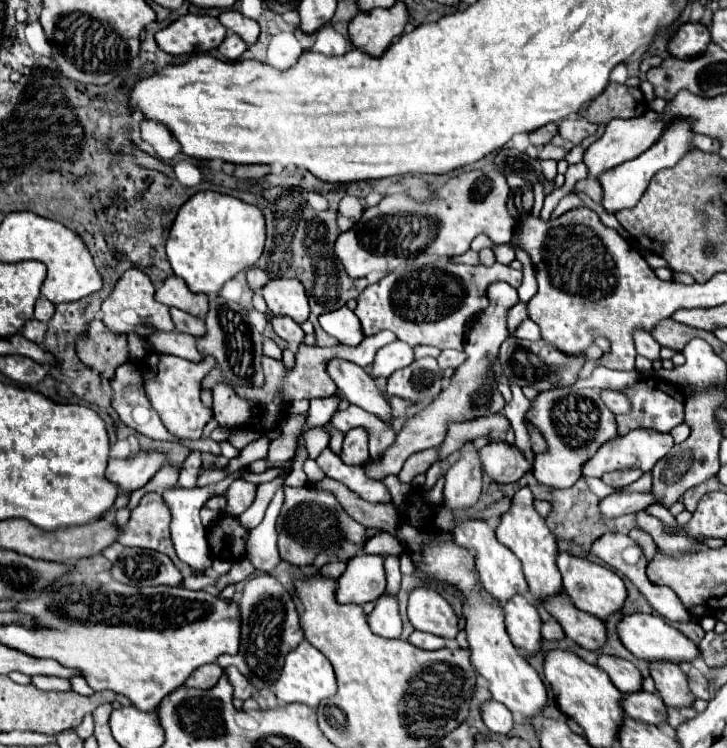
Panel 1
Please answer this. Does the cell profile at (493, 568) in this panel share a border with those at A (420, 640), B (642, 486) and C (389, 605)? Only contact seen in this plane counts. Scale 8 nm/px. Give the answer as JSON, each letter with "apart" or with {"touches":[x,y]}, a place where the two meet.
{"A":"apart","B":"apart","C":"apart"}

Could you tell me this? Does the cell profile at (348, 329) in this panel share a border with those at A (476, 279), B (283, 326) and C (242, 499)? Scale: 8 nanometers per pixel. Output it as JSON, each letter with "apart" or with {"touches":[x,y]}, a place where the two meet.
{"A":{"touches":[360,323]},"B":"apart","C":"apart"}

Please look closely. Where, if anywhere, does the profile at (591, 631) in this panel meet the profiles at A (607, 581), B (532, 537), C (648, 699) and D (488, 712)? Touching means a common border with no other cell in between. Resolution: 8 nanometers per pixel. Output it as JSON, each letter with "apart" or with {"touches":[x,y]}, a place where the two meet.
{"A":{"touches":[580,609]},"B":{"touches":[554,616]},"C":"apart","D":"apart"}

